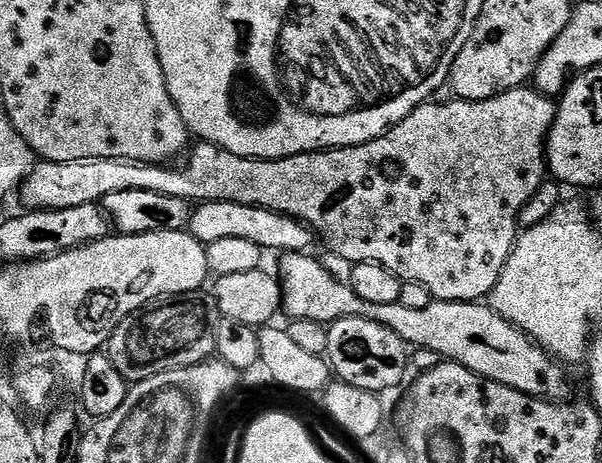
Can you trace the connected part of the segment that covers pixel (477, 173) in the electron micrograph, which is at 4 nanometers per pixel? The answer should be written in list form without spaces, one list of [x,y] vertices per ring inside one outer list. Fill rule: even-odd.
[[[525,85],[522,87],[515,87],[513,91],[507,91],[502,93],[498,97],[490,97],[486,101],[466,101],[465,99],[456,99],[448,105],[434,105],[428,102],[421,105],[421,107],[415,107],[412,112],[401,123],[394,124],[391,129],[384,135],[379,135],[374,141],[369,143],[363,143],[357,147],[338,147],[335,149],[325,149],[323,151],[310,151],[306,155],[295,155],[294,157],[286,157],[285,159],[247,159],[246,157],[238,157],[234,153],[230,153],[226,149],[222,149],[218,145],[213,143],[205,143],[203,141],[197,142],[187,152],[188,160],[185,161],[181,167],[172,167],[176,165],[161,165],[158,163],[129,163],[127,159],[83,159],[82,161],[58,161],[57,163],[50,163],[47,161],[37,162],[36,166],[32,168],[25,178],[24,182],[20,184],[18,192],[18,199],[21,199],[25,204],[25,208],[34,211],[57,211],[58,209],[74,209],[74,205],[90,205],[91,203],[100,203],[110,193],[123,193],[125,189],[147,189],[150,193],[166,193],[166,197],[182,197],[189,201],[195,201],[196,203],[209,203],[210,201],[234,201],[238,205],[254,205],[255,207],[265,207],[271,211],[277,211],[283,215],[289,215],[294,217],[300,223],[306,224],[307,227],[311,227],[316,232],[317,236],[328,246],[327,250],[331,254],[342,257],[346,261],[351,263],[380,263],[386,269],[390,269],[390,273],[394,273],[400,278],[401,281],[406,283],[417,283],[418,285],[426,285],[426,289],[431,293],[433,300],[441,303],[449,303],[450,301],[458,301],[459,303],[475,303],[477,301],[484,301],[489,298],[494,289],[494,285],[498,285],[498,277],[502,277],[502,269],[506,265],[506,261],[510,257],[512,247],[516,243],[518,238],[519,223],[519,211],[534,195],[538,192],[539,187],[545,183],[546,180],[546,144],[548,141],[548,134],[550,129],[554,125],[556,120],[556,109],[558,103],[555,98],[543,95],[542,92],[533,89],[531,86]]]

